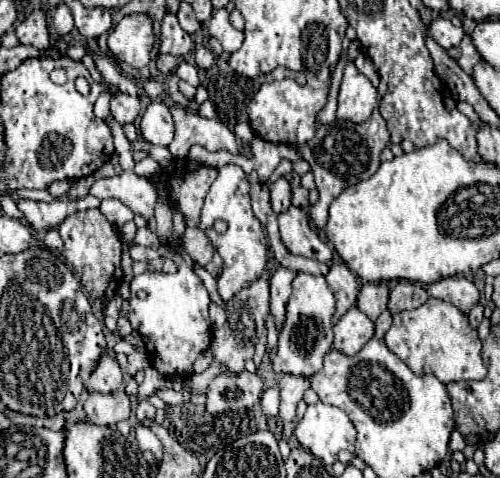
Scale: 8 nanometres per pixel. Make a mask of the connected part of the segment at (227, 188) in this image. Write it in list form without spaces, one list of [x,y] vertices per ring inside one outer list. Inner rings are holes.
[[[227,164],[227,166],[219,168],[219,176],[211,184],[211,190],[205,198],[199,228],[207,234],[207,238],[213,242],[213,246],[217,248],[217,252],[223,258],[223,270],[221,270],[221,276],[217,278],[217,288],[219,288],[219,294],[223,300],[229,300],[231,296],[235,296],[239,290],[247,288],[251,282],[255,282],[255,278],[261,276],[261,272],[267,264],[267,240],[265,240],[265,232],[261,228],[259,218],[255,218],[255,214],[251,210],[249,182],[247,182],[245,172],[239,166]],[[217,218],[227,222],[225,234],[215,232],[213,222]]]

